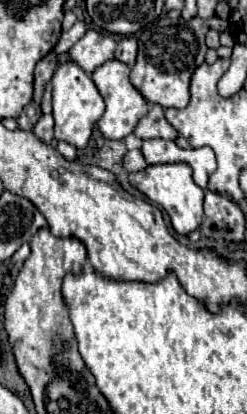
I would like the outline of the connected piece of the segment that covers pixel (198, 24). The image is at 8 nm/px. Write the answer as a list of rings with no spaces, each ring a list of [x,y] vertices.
[[[165,16],[139,34],[139,54],[137,64],[131,70],[131,84],[143,94],[149,104],[159,104],[165,110],[185,108],[189,104],[189,78],[191,72],[205,60],[205,34],[209,28],[225,32],[229,28],[229,22],[217,16],[207,20],[195,16],[189,22],[183,18],[171,20]]]

